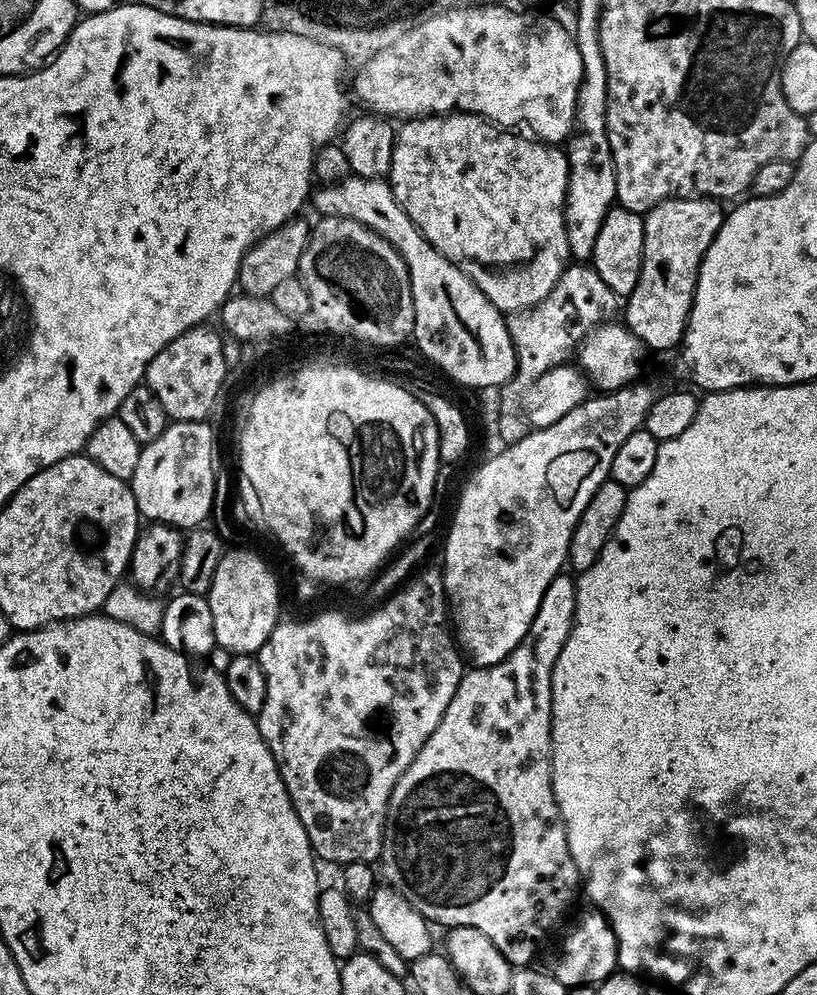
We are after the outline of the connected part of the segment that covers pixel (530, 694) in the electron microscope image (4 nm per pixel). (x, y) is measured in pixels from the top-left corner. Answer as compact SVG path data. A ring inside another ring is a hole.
M561 574L561 575L558 575L558 576L556 576L556 577L554 577L554 579L552 579L552 581L551 581L551 582L550 582L550 586L546 586L546 594L542 594L542 602L541 602L541 603L540 603L540 605L539 605L539 606L538 606L538 614L534 614L534 618L533 618L533 619L532 619L532 621L531 621L531 622L530 622L530 626L529 626L529 627L528 627L528 633L527 633L527 634L526 634L526 635L525 635L525 636L524 636L524 637L523 637L523 638L522 638L522 642L521 642L521 643L520 643L520 644L519 644L519 645L518 645L518 647L517 647L517 648L516 648L516 649L515 649L515 650L513 650L513 652L512 652L512 653L511 653L511 654L510 654L510 655L508 655L508 656L507 656L507 658L505 658L505 659L504 659L504 660L500 660L500 661L499 661L499 662L497 662L497 664L489 664L489 665L487 665L487 666L472 666L472 667L469 667L469 668L468 668L468 669L467 669L467 671L465 671L465 674L464 674L464 677L462 677L462 678L461 678L461 680L460 680L460 685L459 685L459 686L458 686L458 690L457 690L457 691L456 691L456 693L455 693L455 694L454 694L454 698L450 698L450 706L446 706L446 710L445 710L445 711L444 711L444 713L443 713L443 714L442 714L442 718L441 718L441 719L440 719L440 721L439 721L439 722L438 722L438 726L437 726L437 727L436 727L436 729L435 729L435 730L434 730L434 734L430 734L430 738L429 738L429 739L428 739L428 740L427 740L427 742L426 742L426 743L425 743L425 744L424 744L424 745L422 745L422 746L421 746L421 748L420 748L420 749L419 749L419 750L418 750L418 754L417 754L417 755L416 755L416 757L415 757L415 758L413 758L413 759L412 759L412 761L411 761L411 762L410 762L410 766L409 766L409 767L408 767L408 769L407 769L407 770L405 770L405 772L403 772L403 773L402 773L402 774L401 774L401 775L400 775L400 777L399 777L399 778L398 778L398 782L397 782L397 783L396 783L396 785L395 785L395 786L394 786L394 790L393 790L393 791L392 791L392 793L391 793L391 794L390 794L390 798L389 798L389 799L388 799L388 810L387 810L387 813L386 813L386 815L385 815L385 818L384 818L384 851L383 851L383 852L381 852L381 854L380 854L380 859L379 859L379 863L380 863L380 864L381 864L381 865L383 865L383 864L384 864L384 872L383 872L383 868L382 868L382 876L383 876L383 879L384 879L384 876L385 876L385 878L386 878L386 879L388 879L388 880L385 880L385 881L387 881L387 883L388 883L388 884L389 884L389 885L391 885L391 887L393 887L393 888L396 888L396 889L398 889L398 890L399 890L399 891L400 891L400 892L401 892L401 894L403 894L403 895L404 895L404 897L406 897L406 898L407 898L407 899L408 899L408 901L410 901L410 902L411 902L411 904L412 904L412 905L414 905L414 907L415 907L415 908L416 908L416 909L418 909L418 911L419 911L419 912L420 912L420 913L421 913L421 914L422 914L422 915L424 915L424 919L425 919L425 920L427 920L427 921L429 921L429 922L431 922L431 923L432 923L432 924L433 924L433 925L436 925L436 924L444 924L444 925L443 925L443 926L447 926L447 927L448 927L448 928L477 928L477 929L478 929L478 930L482 930L482 934L486 934L486 938L490 938L490 942L494 942L494 946L498 946L498 950L499 950L499 951L500 951L500 953L502 953L502 955L504 955L504 956L505 956L505 958L506 958L506 959L507 959L507 960L508 960L508 961L509 961L509 962L510 962L510 963L512 963L512 965L514 965L514 966L528 966L528 965L531 965L531 964L532 964L532 963L533 963L533 961L535 961L535 960L532 960L532 959L534 959L534 958L535 958L535 956L536 956L536 951L538 951L538 950L539 950L539 948L540 948L540 943L542 943L542 942L543 942L543 940L544 940L544 939L546 939L546 938L547 938L547 936L548 936L548 931L550 931L550 930L551 930L551 928L552 928L552 927L554 927L554 926L555 926L555 924L556 924L556 923L558 923L558 922L559 922L559 920L560 920L560 919L562 919L562 918L563 918L563 916L564 916L564 911L566 911L566 910L567 910L567 908L568 908L568 907L570 907L570 906L571 906L571 904L572 904L572 899L574 899L574 898L575 898L575 896L576 896L576 892L577 892L577 896L578 896L578 889L579 889L579 888L580 888L580 887L581 887L581 884L582 884L582 881L581 881L581 878L580 878L580 872L579 872L579 870L577 870L577 869L576 869L576 863L575 863L575 862L574 862L574 858L573 858L573 857L572 857L572 855L571 855L571 854L570 854L570 850L569 850L569 849L568 849L568 831L567 831L567 830L565 830L565 828L564 828L564 819L563 819L563 818L561 818L561 816L560 816L560 807L559 807L559 806L558 806L558 802L557 802L557 801L556 801L556 795L555 795L555 794L554 794L554 790L553 790L553 789L552 789L552 671L553 671L553 670L554 670L554 666L555 666L555 665L556 665L556 663L557 663L557 662L558 662L558 654L562 654L562 646L566 646L566 638L567 638L567 637L568 637L568 635L569 635L569 634L570 634L570 630L571 630L571 629L572 629L572 623L573 623L573 622L574 622L574 618L575 618L575 617L576 617L576 582L575 582L575 579L573 579L573 577L572 577L572 576L571 576L571 575L570 575L570 576L569 576L569 577L568 577L568 576L567 576L567 574Z

